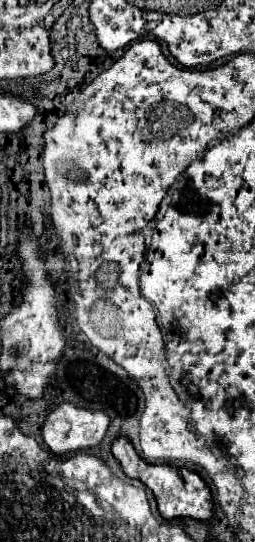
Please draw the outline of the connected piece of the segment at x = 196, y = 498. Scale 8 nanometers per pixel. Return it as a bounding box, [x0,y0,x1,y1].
[111,438,215,522]

